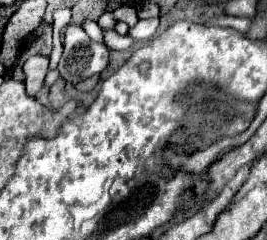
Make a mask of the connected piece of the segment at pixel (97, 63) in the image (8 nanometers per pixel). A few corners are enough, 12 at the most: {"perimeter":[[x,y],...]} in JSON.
{"perimeter":[[69,25],[59,73],[69,85],[101,73],[109,49]]}

